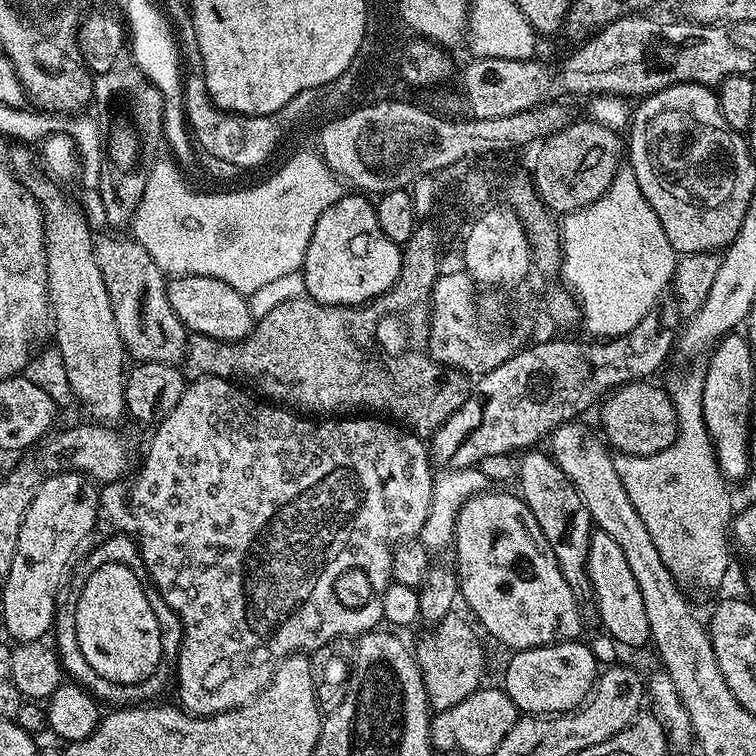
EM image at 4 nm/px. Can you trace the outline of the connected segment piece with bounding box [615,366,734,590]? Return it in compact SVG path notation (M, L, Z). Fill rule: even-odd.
M698 366L682 375L673 388L669 389L668 393L680 428L676 432L675 442L666 446L666 450L649 456L620 454L615 457L618 478L622 478L622 486L626 486L626 494L630 494L634 510L638 510L638 518L646 522L646 530L650 530L650 538L654 538L654 546L658 546L658 554L662 562L666 562L666 570L670 570L677 584L688 590L716 588L723 582L724 575L728 572L730 525L734 515L732 496L728 493L729 485L716 467L716 453L712 451L706 422L702 418L703 385L704 368Z

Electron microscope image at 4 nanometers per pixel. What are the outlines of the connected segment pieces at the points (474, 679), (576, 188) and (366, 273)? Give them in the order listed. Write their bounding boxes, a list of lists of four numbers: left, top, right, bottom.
[[414,610,485,713],[530,118,626,214],[304,194,402,306]]

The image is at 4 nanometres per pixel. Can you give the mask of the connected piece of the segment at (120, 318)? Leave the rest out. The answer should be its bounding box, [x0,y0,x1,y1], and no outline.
[94,234,189,365]

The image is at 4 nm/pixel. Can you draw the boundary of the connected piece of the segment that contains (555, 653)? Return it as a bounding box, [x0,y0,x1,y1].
[502,640,598,716]

